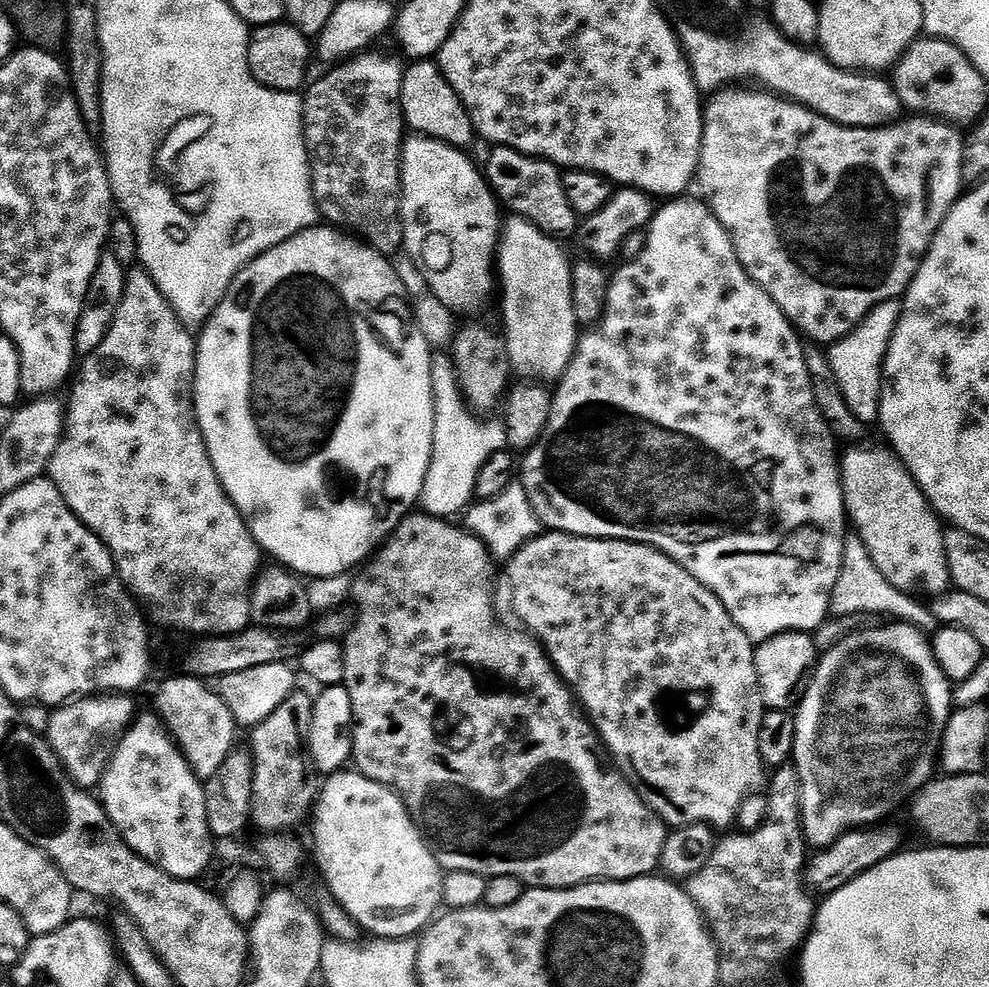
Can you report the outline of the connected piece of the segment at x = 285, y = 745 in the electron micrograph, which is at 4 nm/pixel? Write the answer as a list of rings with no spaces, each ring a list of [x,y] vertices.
[[[297,690],[286,702],[282,702],[282,706],[278,706],[278,710],[274,710],[274,714],[270,714],[270,718],[251,729],[254,790],[250,820],[262,831],[268,832],[264,834],[291,833],[291,828],[309,819],[318,799],[317,785],[308,784],[308,772],[313,771],[306,747],[312,721],[312,702],[311,695]]]

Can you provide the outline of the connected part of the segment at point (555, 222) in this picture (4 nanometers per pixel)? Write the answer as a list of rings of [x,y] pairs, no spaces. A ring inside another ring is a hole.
[[[513,148],[491,149],[486,167],[486,179],[496,199],[509,213],[531,221],[546,235],[553,238],[563,238],[577,231],[578,217],[574,206],[566,198],[566,190],[562,190],[564,177],[561,169],[548,160],[538,156],[527,156]]]

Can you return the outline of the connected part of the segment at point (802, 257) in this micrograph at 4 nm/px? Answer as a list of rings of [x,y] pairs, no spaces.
[[[721,90],[709,99],[712,101],[707,101],[700,167],[696,170],[695,178],[698,188],[700,184],[699,195],[730,234],[734,250],[752,281],[762,286],[762,290],[766,290],[770,298],[774,298],[792,327],[809,341],[821,346],[831,346],[842,337],[849,336],[877,304],[887,300],[900,300],[908,291],[924,261],[924,255],[930,250],[936,231],[948,217],[948,211],[960,199],[965,187],[964,136],[957,125],[927,114],[912,114],[907,117],[909,120],[900,118],[883,128],[848,128],[845,124],[835,124],[834,121],[767,90],[740,91],[744,90]]]

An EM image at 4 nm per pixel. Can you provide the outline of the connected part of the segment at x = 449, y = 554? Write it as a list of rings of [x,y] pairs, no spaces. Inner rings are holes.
[[[409,514],[405,516],[404,521],[392,531],[391,536],[380,545],[378,551],[371,557],[370,563],[363,569],[357,580],[354,580],[354,604],[360,610],[360,614],[354,625],[349,629],[347,635],[343,637],[342,643],[344,653],[346,654],[346,678],[344,679],[344,689],[350,694],[350,706],[352,707],[352,760],[355,767],[366,778],[374,782],[384,784],[386,787],[400,793],[404,804],[408,807],[408,812],[412,815],[413,822],[424,836],[428,843],[428,849],[436,856],[436,861],[445,872],[454,870],[470,870],[470,874],[482,874],[483,876],[513,876],[523,882],[528,888],[576,888],[579,884],[591,884],[593,882],[603,882],[606,880],[633,880],[639,876],[651,876],[660,868],[660,855],[662,846],[666,842],[669,829],[659,816],[655,816],[642,802],[642,798],[634,790],[632,783],[627,778],[620,775],[619,771],[613,770],[607,763],[600,761],[600,756],[596,753],[596,744],[598,748],[598,737],[589,721],[578,711],[577,701],[574,699],[574,693],[567,684],[560,678],[560,673],[548,659],[547,653],[533,637],[525,634],[523,631],[507,632],[504,628],[496,625],[496,620],[492,617],[492,564],[494,557],[488,548],[477,536],[465,530],[463,527],[455,528],[455,523],[447,519],[430,516],[427,514]]]

